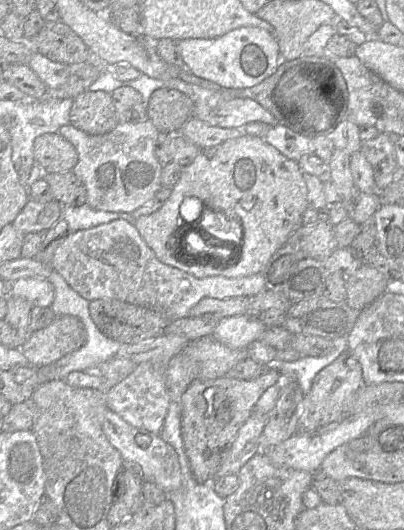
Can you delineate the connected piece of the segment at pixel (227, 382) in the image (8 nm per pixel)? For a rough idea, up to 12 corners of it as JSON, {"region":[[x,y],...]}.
{"region":[[274,365],[251,380],[195,379],[180,400],[197,482],[214,480]]}

